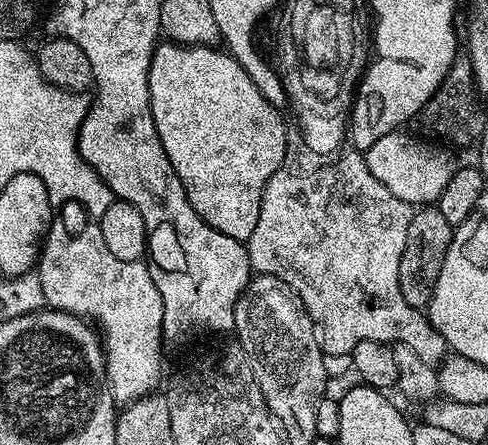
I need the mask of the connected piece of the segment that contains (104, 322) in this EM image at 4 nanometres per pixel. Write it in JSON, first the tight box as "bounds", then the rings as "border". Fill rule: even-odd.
{"bounds":[38,223,166,407],"border":[[[59,223],[49,228],[38,258],[42,295],[44,304],[49,309],[63,309],[66,313],[75,313],[85,319],[96,317],[95,324],[102,330],[102,344],[106,358],[104,366],[106,388],[112,394],[117,406],[123,407],[132,401],[137,401],[139,397],[145,397],[159,386],[156,384],[160,381],[160,368],[164,365],[160,348],[165,348],[166,345],[162,331],[162,295],[158,295],[152,270],[143,260],[117,259],[106,248],[99,224],[88,224],[92,225],[78,230],[77,233],[71,233],[66,226]]]}

